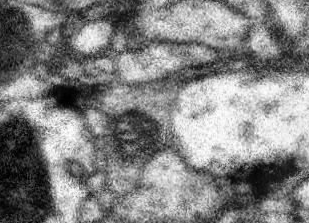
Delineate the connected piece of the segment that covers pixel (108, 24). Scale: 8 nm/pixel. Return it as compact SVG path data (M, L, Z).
M101 18L83 22L80 24L75 34L64 42L66 49L73 50L75 54L83 58L94 56L99 53L109 53L112 48L109 42L117 31L111 19Z

